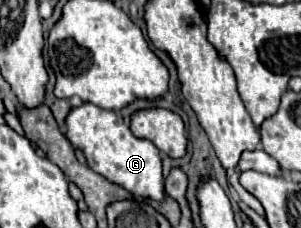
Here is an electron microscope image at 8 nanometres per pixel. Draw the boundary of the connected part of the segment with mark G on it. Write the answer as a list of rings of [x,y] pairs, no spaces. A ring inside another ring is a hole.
[[[84,102],[82,106],[72,108],[66,116],[66,138],[74,148],[82,150],[88,166],[110,182],[124,186],[134,196],[150,200],[164,198],[166,192],[162,186],[162,160],[158,148],[146,138],[136,138],[118,112]]]

